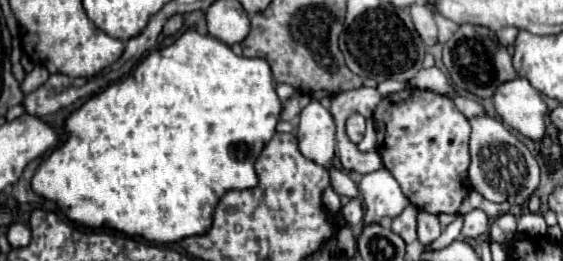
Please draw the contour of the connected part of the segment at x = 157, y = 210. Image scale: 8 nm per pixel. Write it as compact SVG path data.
M186 31L184 35L180 35L180 39L176 43L172 43L166 49L160 51L152 51L130 75L130 79L126 81L118 81L112 83L110 87L106 87L100 95L94 95L90 101L86 101L76 113L72 113L66 121L68 127L68 141L52 151L36 169L34 177L32 177L32 189L50 199L56 201L60 205L60 209L66 213L68 219L86 225L86 227L108 227L108 229L116 229L122 231L126 235L140 235L146 241L152 243L174 243L180 241L184 237L192 237L192 235L202 235L212 227L212 215L214 209L220 201L220 197L230 191L230 189L252 189L258 185L258 175L254 171L254 161L258 159L258 155L262 153L264 145L272 139L272 135L276 133L276 123L280 119L280 111L282 111L282 101L276 95L274 89L274 79L272 79L272 71L268 61L264 59L248 59L248 57L238 57L232 53L232 49L218 41L216 37L210 35L200 35L198 31Z

